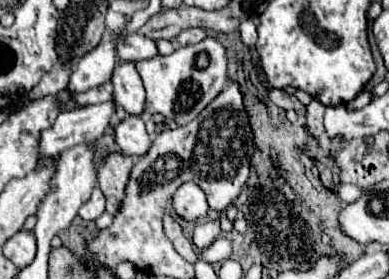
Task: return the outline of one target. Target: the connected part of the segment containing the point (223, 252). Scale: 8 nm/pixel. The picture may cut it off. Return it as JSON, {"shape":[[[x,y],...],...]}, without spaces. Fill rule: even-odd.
{"shape":[[[215,241],[202,252],[202,257],[209,263],[220,263],[221,260],[229,258],[232,245],[229,241]]]}

